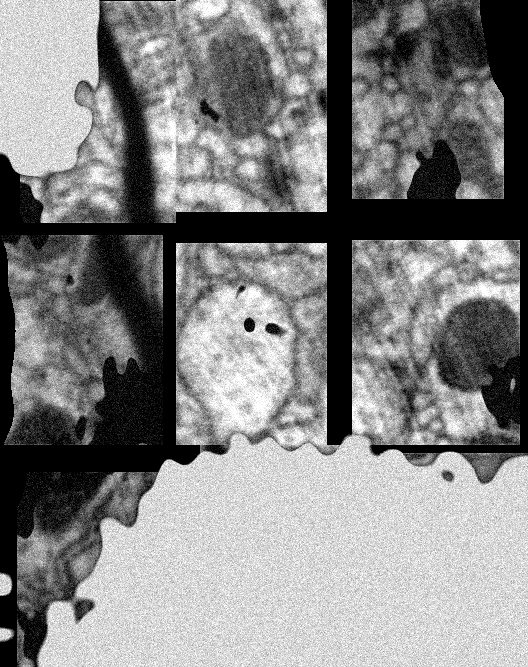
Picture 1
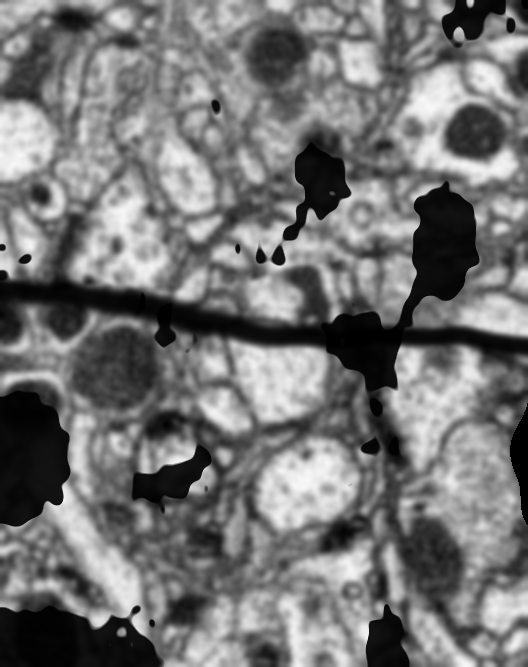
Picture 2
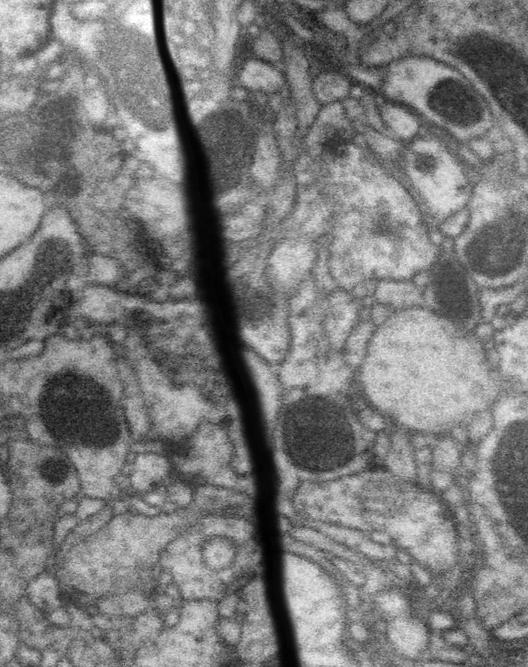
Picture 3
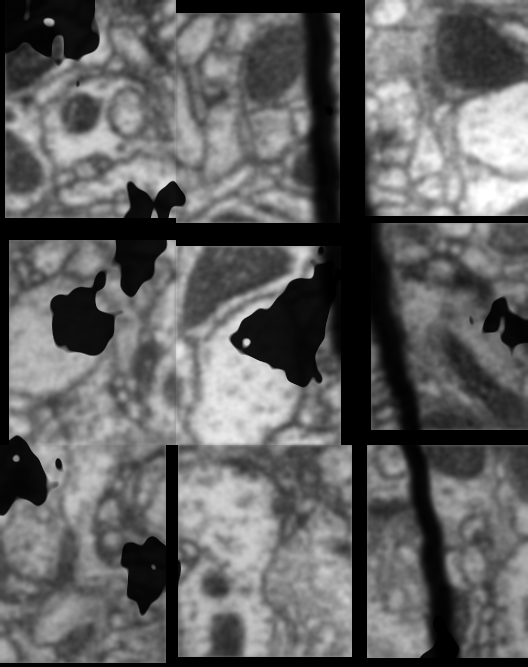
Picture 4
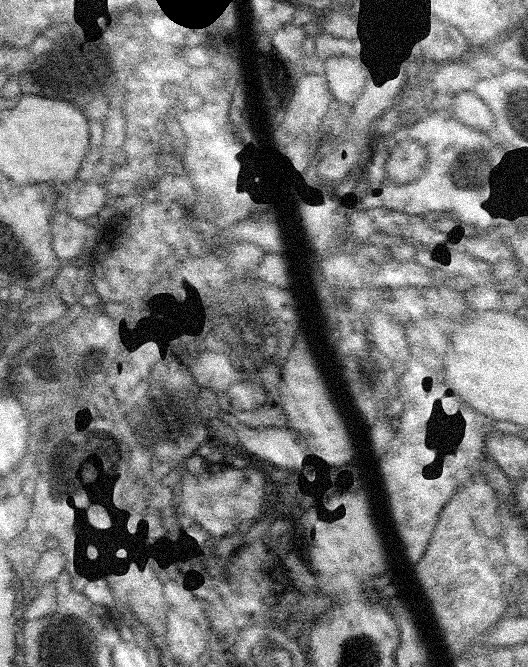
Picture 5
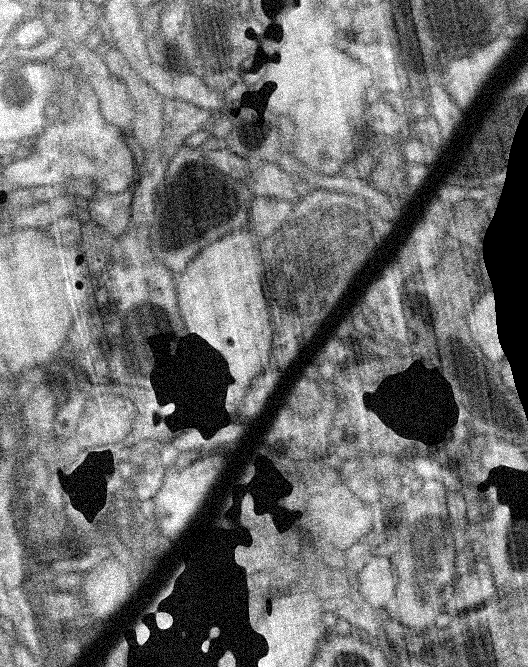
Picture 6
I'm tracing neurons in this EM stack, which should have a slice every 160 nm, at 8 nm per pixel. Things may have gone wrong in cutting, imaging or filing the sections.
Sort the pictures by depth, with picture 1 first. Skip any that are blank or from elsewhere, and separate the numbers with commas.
1, 3, 6, 4, 5, 2

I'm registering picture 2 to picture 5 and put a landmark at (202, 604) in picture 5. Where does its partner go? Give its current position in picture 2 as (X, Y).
(160, 569)

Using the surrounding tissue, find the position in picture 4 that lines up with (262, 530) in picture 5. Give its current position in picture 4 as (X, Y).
(316, 501)

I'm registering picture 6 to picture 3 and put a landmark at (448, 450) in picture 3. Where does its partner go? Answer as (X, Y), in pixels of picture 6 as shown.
(37, 375)

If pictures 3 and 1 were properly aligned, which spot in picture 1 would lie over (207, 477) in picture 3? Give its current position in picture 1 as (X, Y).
(369, 429)

